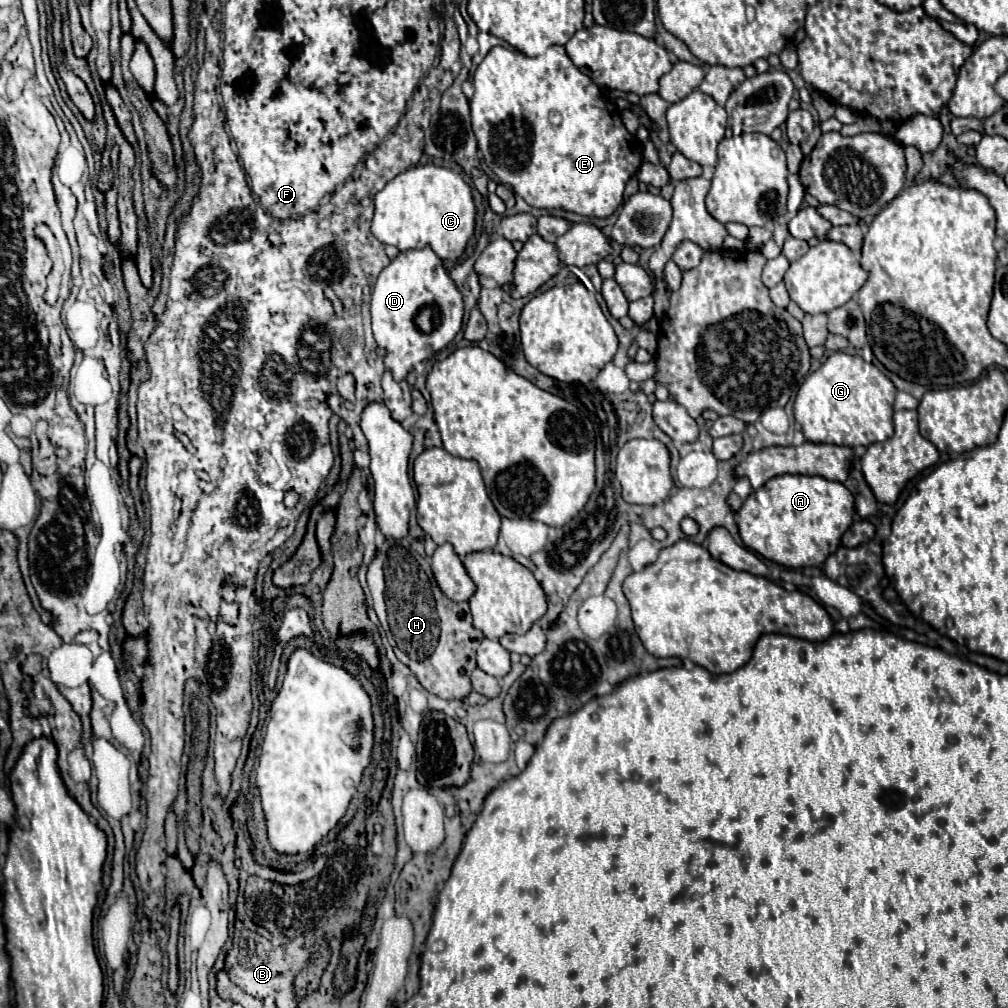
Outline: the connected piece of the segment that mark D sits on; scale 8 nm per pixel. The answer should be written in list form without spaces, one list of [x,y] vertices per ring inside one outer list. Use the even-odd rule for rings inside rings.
[[[432,247],[400,251],[398,257],[392,259],[390,265],[384,267],[382,273],[378,275],[378,281],[376,281],[374,289],[372,289],[370,309],[372,309],[372,331],[374,331],[374,339],[376,339],[378,347],[384,349],[384,365],[392,371],[392,375],[394,375],[396,381],[404,379],[408,375],[408,371],[418,361],[424,361],[424,359],[432,357],[434,353],[438,353],[442,347],[446,347],[456,337],[456,333],[460,331],[462,317],[464,317],[462,293],[456,289],[456,283],[452,281],[452,277],[448,275],[448,271],[442,265],[442,259],[432,251]],[[422,309],[430,309],[432,311],[434,327],[432,327],[430,333],[422,333],[418,329],[418,325],[414,323],[414,317]]]

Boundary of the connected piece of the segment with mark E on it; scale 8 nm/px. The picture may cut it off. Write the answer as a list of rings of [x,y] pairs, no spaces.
[[[558,45],[534,59],[514,49],[494,47],[474,73],[470,117],[484,163],[496,173],[500,183],[510,185],[516,195],[538,209],[564,209],[584,217],[608,217],[622,205],[624,187],[642,163],[642,145],[622,125],[616,105],[588,75],[574,67],[564,47]]]

